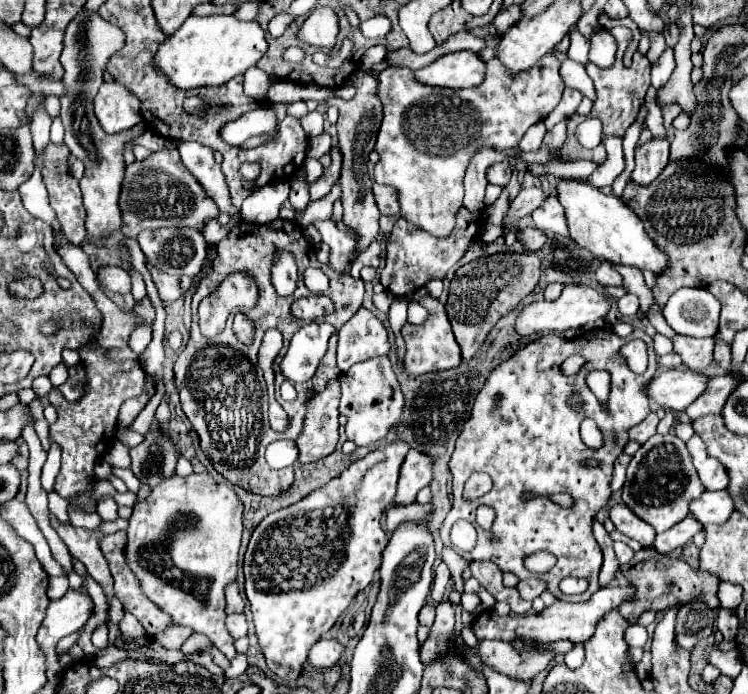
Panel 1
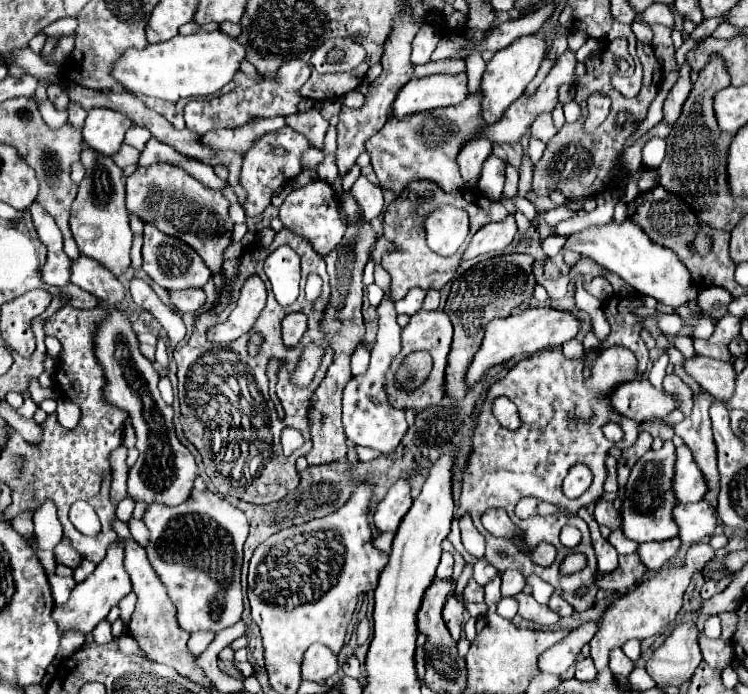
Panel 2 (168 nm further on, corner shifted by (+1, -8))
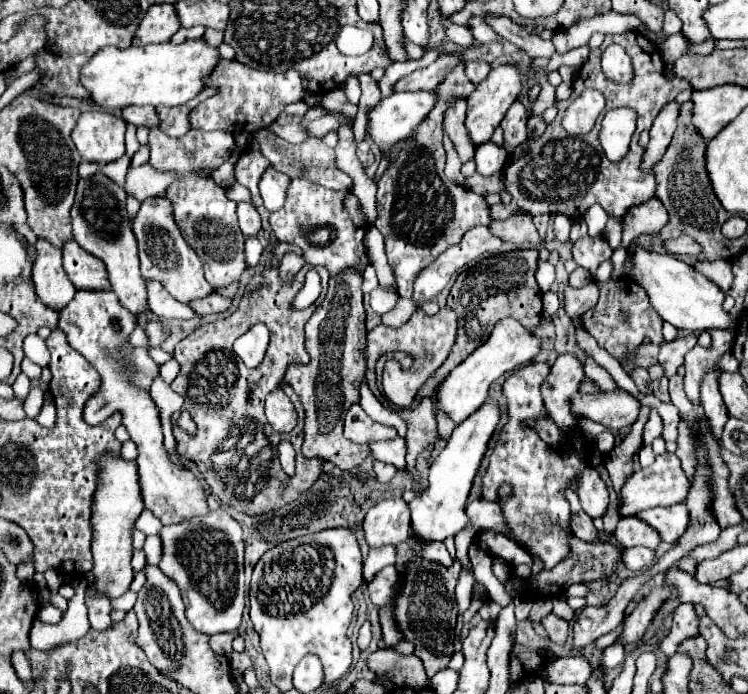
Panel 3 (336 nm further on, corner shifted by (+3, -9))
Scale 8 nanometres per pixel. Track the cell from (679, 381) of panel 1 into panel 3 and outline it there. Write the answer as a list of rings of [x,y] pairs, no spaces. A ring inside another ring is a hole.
[[[620,388],[614,390],[612,394],[576,392],[570,396],[570,412],[576,420],[586,418],[604,424],[612,430],[620,430],[636,420],[640,412],[640,402]]]

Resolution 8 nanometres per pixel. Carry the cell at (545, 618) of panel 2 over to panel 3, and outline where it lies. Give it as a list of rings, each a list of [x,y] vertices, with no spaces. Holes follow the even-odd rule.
[[[550,614],[542,620],[542,626],[546,628],[546,632],[554,644],[558,644],[558,646],[566,644],[566,640],[568,640],[568,622],[566,620],[560,620],[554,614]]]

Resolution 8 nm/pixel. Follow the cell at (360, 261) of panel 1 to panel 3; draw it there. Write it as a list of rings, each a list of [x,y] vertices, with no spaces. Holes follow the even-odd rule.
[[[368,264],[368,266],[366,266],[366,270],[364,270],[364,274],[362,274],[362,280],[364,280],[364,286],[362,286],[364,294],[370,294],[370,292],[372,292],[372,288],[378,284],[376,270],[374,270],[374,266],[372,266],[372,264]]]

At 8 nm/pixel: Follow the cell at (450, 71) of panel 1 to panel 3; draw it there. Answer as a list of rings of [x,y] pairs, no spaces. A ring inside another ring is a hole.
[[[396,92],[386,96],[368,114],[368,134],[380,152],[388,152],[398,142],[412,136],[416,124],[428,116],[434,92]]]

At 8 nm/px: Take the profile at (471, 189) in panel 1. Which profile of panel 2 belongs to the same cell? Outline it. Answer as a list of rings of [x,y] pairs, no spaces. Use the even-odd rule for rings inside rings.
[[[472,139],[470,143],[466,143],[466,147],[462,147],[462,155],[458,155],[458,165],[462,179],[470,189],[478,183],[482,165],[490,157],[490,153],[492,143],[486,143],[486,139]]]

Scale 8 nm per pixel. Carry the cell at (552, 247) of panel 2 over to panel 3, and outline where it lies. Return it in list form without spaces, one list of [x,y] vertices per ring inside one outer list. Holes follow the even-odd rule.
[[[539,263],[535,277],[540,290],[545,293],[550,290],[555,281],[555,267],[550,263]]]

